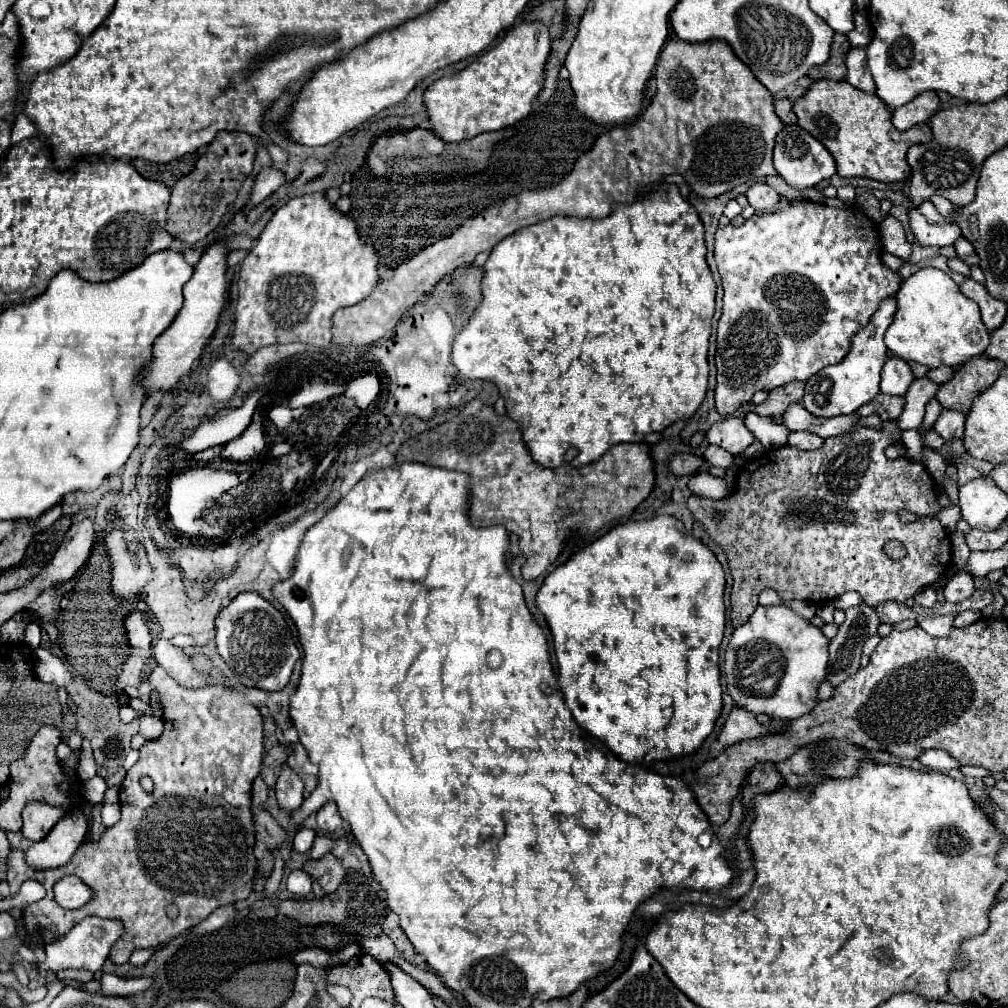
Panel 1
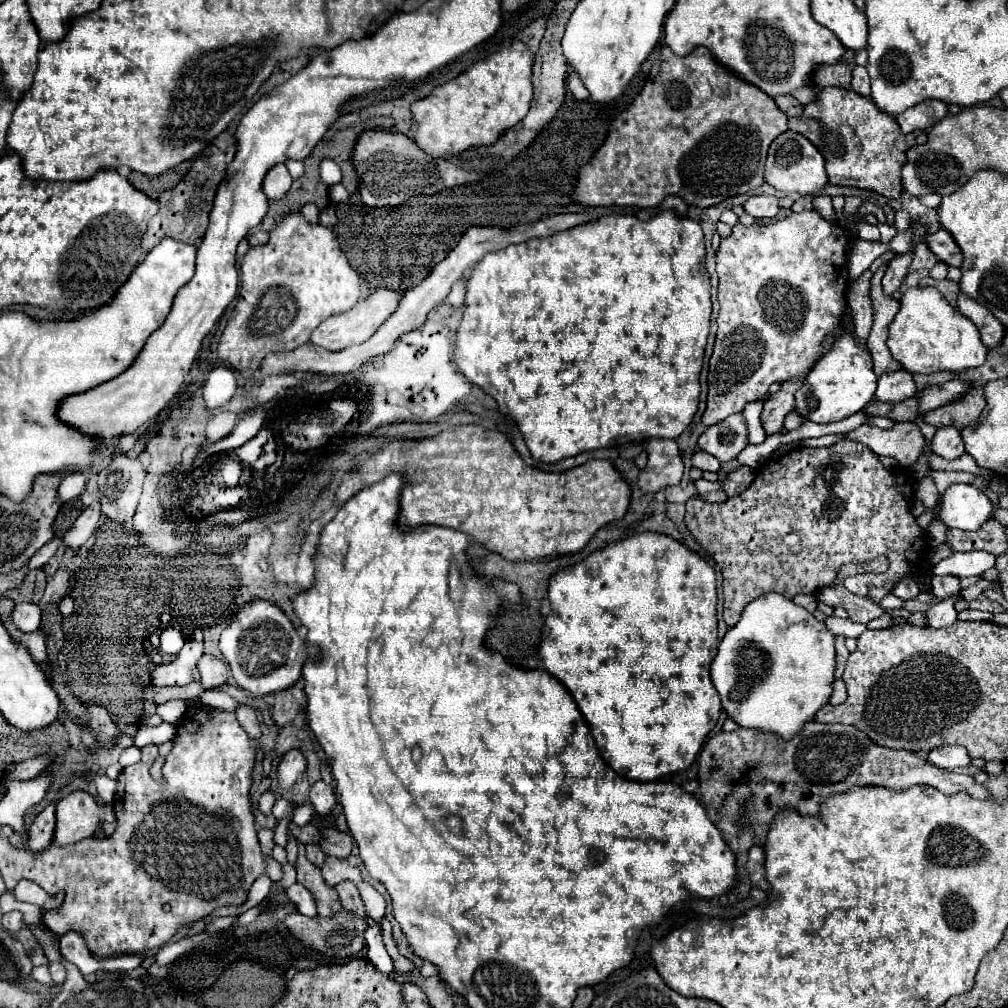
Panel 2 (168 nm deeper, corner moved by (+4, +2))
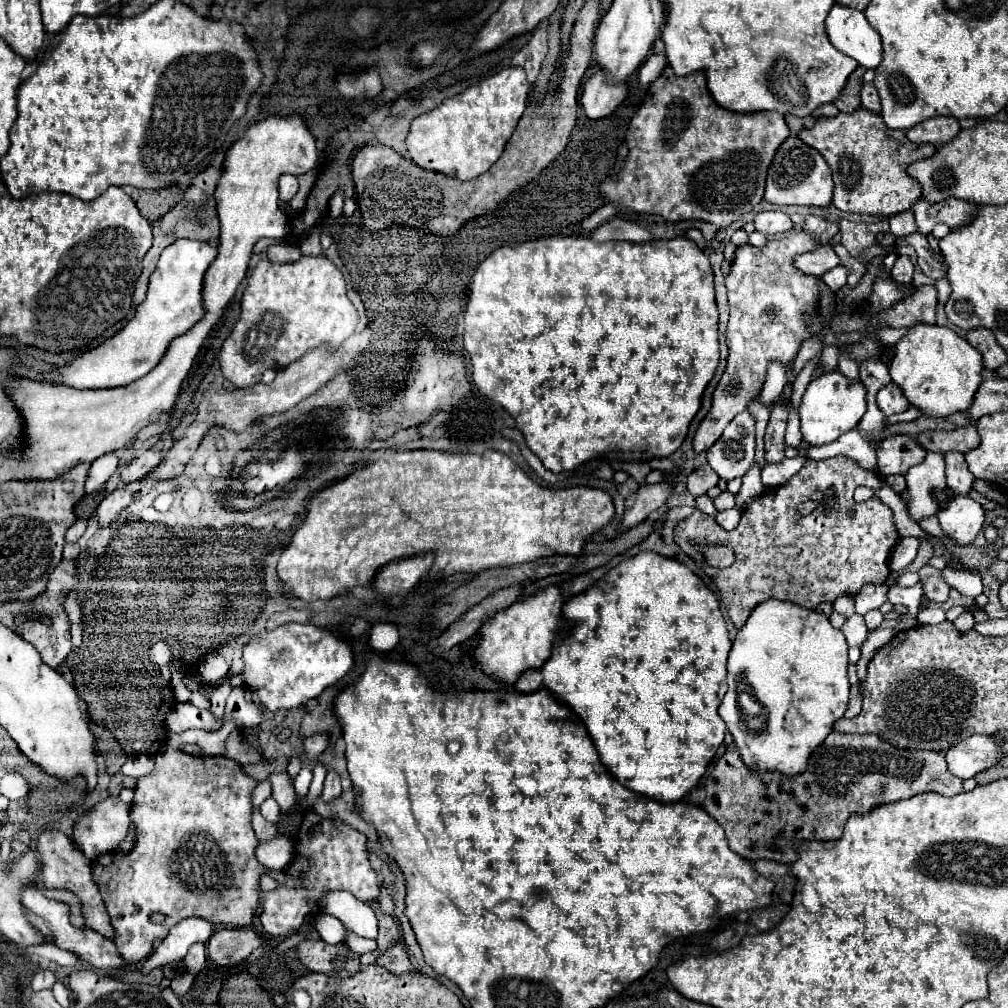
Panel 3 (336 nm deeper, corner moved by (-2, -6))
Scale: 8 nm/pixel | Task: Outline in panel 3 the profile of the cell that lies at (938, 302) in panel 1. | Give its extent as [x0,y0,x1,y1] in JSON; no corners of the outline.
[889,323,983,415]

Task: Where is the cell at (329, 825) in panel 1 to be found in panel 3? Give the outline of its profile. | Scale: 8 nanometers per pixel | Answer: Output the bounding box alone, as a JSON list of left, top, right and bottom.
[321,771,341,803]

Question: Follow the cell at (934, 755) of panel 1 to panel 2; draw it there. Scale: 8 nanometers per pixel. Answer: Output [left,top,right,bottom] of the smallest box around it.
[927,745,971,769]

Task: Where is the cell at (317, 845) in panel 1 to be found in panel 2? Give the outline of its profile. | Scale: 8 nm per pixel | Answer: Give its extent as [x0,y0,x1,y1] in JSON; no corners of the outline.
[278,863,297,890]

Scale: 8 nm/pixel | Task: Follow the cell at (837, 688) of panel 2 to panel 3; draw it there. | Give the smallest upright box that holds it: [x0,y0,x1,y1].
[845,685,861,717]

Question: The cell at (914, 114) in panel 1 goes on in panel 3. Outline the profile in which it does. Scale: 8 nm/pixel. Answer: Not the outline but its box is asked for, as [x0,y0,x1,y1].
[907,117,959,147]

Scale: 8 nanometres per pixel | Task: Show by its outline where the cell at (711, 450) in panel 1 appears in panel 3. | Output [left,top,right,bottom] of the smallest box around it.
[687,465,719,497]

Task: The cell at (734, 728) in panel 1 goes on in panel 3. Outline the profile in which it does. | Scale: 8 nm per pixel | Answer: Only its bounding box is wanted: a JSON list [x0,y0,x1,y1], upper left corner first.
[705,733,963,863]

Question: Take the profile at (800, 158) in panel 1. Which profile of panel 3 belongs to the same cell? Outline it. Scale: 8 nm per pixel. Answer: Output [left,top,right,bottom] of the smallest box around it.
[765,137,833,207]

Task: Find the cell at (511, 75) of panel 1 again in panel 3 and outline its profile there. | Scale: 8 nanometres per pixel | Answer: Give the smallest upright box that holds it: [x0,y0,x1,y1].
[407,67,531,179]

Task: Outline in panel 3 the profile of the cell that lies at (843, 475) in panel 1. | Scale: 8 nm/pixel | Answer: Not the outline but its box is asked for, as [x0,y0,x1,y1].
[675,455,901,629]

